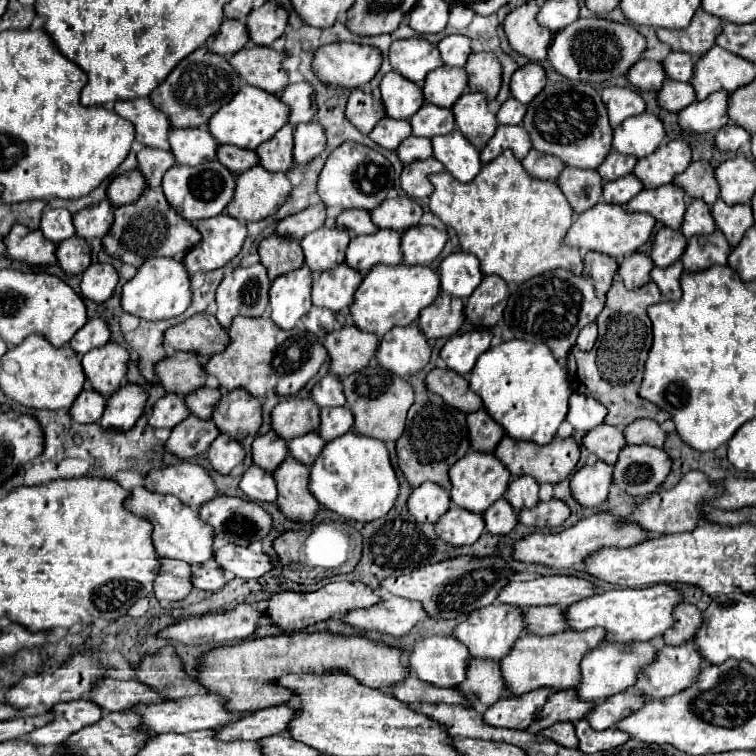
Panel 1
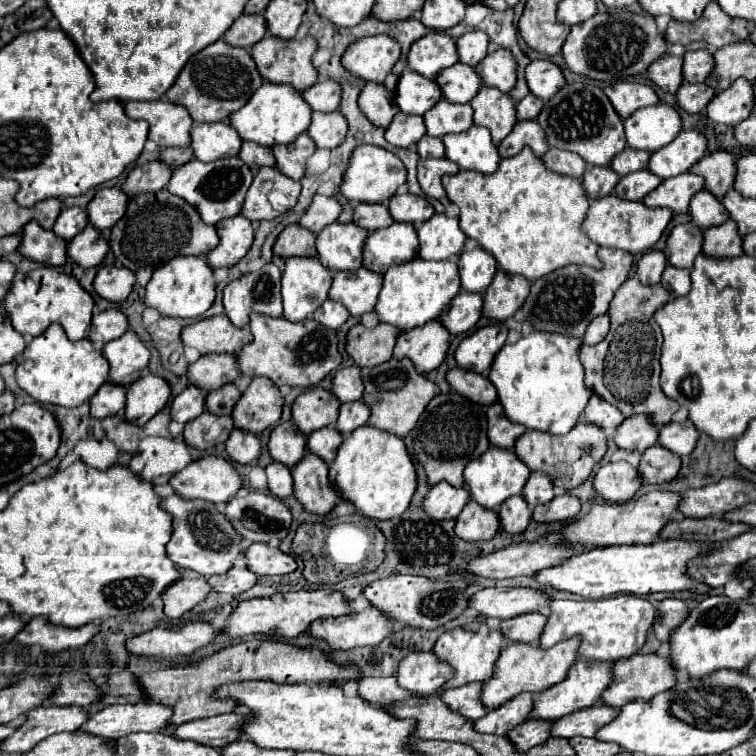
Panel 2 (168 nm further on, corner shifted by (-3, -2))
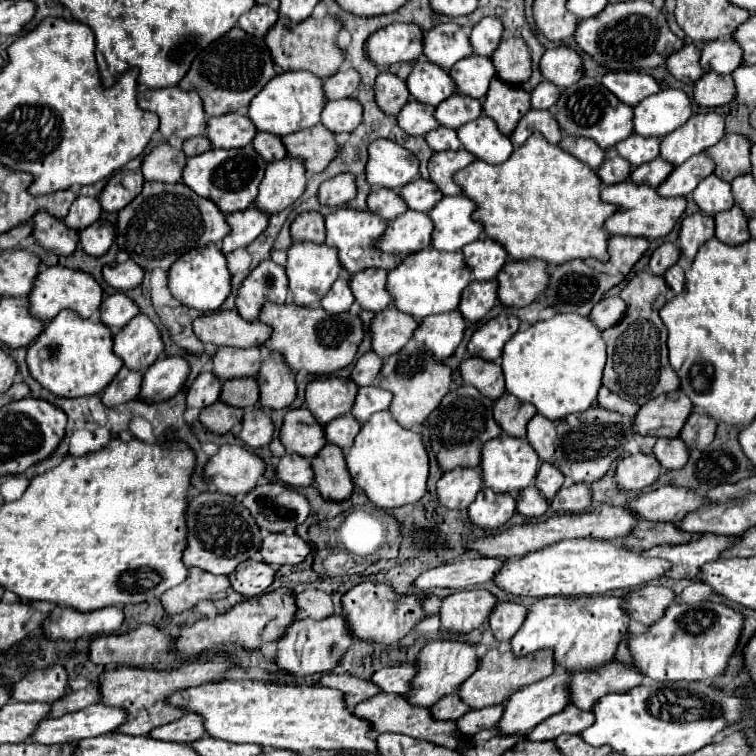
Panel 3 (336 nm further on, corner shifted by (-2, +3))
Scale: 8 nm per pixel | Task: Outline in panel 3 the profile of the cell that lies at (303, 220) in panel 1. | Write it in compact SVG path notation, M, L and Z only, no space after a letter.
M345 173L337 175L319 187L319 203L325 207L343 207L355 197L355 177Z

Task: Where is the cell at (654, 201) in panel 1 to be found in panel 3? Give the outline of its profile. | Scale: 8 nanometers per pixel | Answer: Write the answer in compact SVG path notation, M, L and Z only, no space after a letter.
M699 153L697 157L685 161L685 165L675 167L673 173L657 187L657 193L661 197L685 197L711 173L713 161L705 153Z

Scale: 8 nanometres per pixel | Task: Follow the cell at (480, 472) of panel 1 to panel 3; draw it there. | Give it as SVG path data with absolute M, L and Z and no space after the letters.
M501 433L493 441L489 441L481 451L481 477L483 487L491 489L493 493L517 493L519 489L525 489L539 469L539 457L533 451L533 447L527 443L525 437L509 437Z

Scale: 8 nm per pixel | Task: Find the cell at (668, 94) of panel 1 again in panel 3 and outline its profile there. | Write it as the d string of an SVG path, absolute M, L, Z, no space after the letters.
M705 73L693 87L693 99L701 107L719 107L733 101L733 79L731 75Z

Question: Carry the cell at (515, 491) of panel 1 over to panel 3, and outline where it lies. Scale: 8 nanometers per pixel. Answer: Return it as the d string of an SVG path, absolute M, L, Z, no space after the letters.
M543 463L537 471L537 477L535 477L535 487L541 491L543 497L547 497L549 501L555 497L555 493L559 491L559 487L563 485L565 477L563 473L551 465L551 463Z

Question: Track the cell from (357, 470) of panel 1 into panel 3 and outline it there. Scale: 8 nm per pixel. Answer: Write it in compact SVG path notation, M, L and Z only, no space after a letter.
M389 411L375 413L361 427L353 447L345 453L345 461L355 489L363 491L375 507L395 509L407 503L415 503L425 495L429 457L421 443L421 435L397 425Z

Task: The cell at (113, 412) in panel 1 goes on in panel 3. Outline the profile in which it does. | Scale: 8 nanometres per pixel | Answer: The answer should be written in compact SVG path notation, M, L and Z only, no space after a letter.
M181 357L157 359L145 373L141 381L139 399L145 403L161 403L177 395L189 375L189 365Z

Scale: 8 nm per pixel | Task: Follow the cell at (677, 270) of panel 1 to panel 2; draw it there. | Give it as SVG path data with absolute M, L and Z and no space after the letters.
M668 266L662 274L662 286L676 298L686 296L690 292L690 270Z

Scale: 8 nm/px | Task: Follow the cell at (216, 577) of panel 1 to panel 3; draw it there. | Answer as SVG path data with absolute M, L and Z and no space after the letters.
M243 561L231 575L231 587L243 597L257 597L273 583L275 569L265 565L263 561Z

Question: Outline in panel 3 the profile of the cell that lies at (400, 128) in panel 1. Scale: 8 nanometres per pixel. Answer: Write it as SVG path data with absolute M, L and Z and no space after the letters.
M409 99L405 103L405 107L399 111L397 123L407 135L413 135L413 137L425 135L425 133L433 131L435 127L439 127L435 117L433 117L433 109L435 107L431 107L431 105Z

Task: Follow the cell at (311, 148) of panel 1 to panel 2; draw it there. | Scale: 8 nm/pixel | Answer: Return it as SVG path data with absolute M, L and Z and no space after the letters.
M340 110L334 112L314 112L308 134L316 140L318 148L336 148L344 142L348 122Z

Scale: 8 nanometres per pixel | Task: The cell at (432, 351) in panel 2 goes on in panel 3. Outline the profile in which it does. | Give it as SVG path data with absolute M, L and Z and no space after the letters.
M459 311L453 313L439 313L433 317L425 317L413 333L413 341L417 347L423 347L437 355L437 361L447 359L453 355L457 345L463 339L465 321Z

